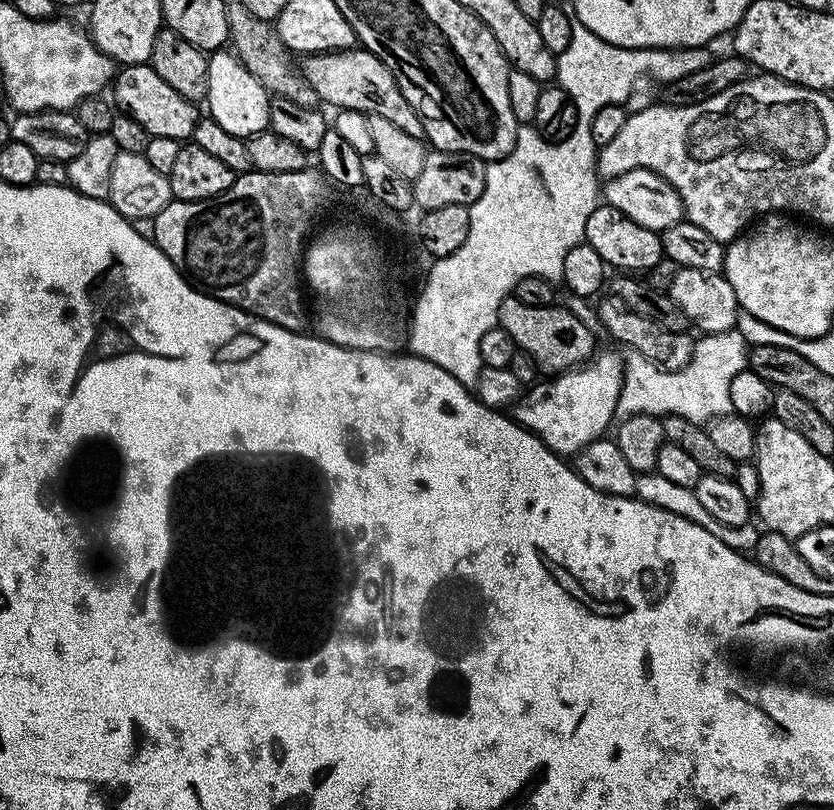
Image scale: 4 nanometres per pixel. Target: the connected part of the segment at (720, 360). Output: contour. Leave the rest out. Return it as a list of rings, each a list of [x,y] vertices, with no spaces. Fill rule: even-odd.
[[[732,329],[728,332],[705,333],[699,338],[693,343],[691,362],[681,371],[661,369],[632,349],[623,353],[623,386],[619,392],[618,406],[615,407],[619,421],[646,413],[661,418],[667,415],[680,416],[695,424],[705,425],[720,416],[733,413],[731,384],[741,371],[747,369],[750,351],[747,337]]]

